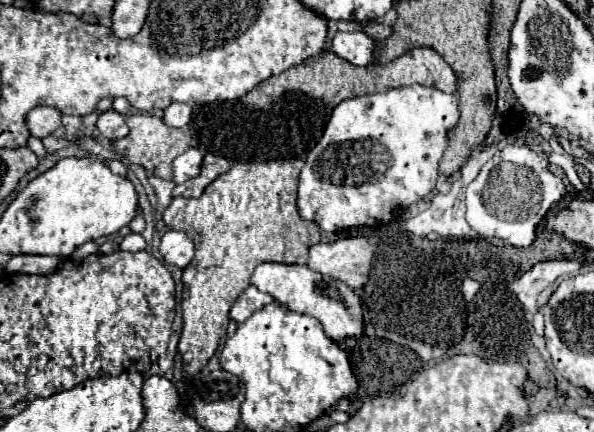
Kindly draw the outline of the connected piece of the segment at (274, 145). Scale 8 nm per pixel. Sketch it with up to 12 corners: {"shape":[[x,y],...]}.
{"shape":[[433,48],[353,66],[325,50],[195,110],[205,152],[307,158],[333,108],[421,84],[457,92]]}

